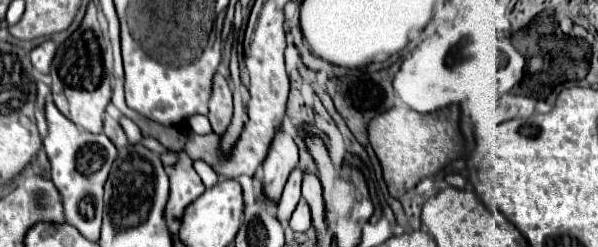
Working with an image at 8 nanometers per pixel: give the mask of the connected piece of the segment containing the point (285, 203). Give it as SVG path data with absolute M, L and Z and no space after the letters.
M294 168L290 172L290 178L288 178L286 186L284 186L282 198L278 202L276 216L278 216L280 222L284 222L284 220L288 220L292 216L292 212L294 212L298 200L300 200L300 184L302 184L302 170L300 168Z

